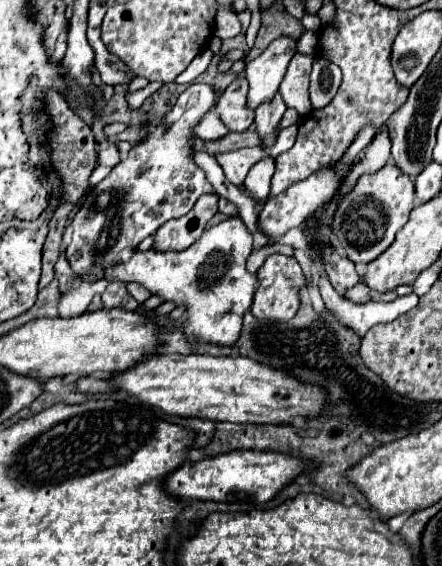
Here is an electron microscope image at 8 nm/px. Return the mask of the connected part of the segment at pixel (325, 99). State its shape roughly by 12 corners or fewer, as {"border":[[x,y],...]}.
{"border":[[315,59],[313,109],[327,107],[341,85],[341,69]]}

